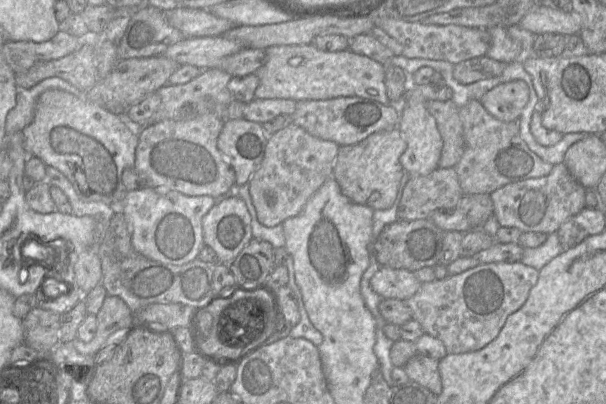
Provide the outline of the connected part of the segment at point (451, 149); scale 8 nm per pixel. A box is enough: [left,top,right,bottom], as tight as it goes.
[426,99,465,168]

